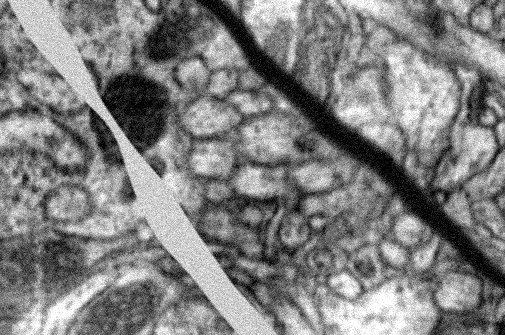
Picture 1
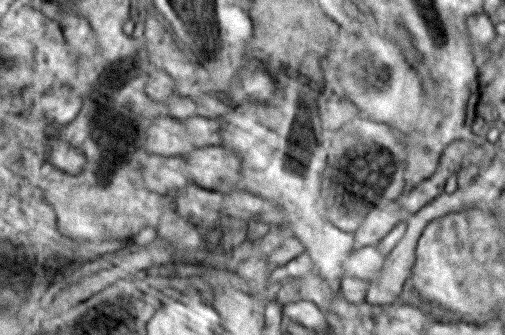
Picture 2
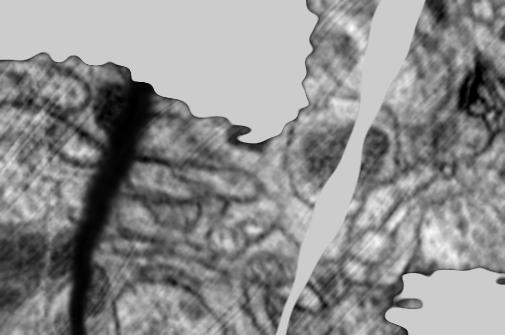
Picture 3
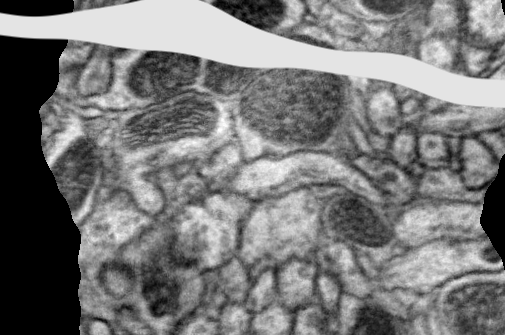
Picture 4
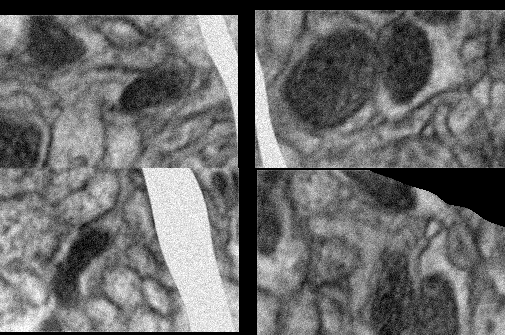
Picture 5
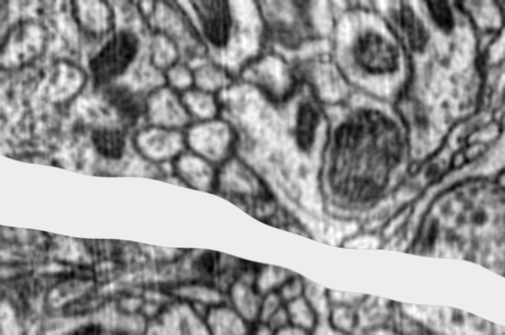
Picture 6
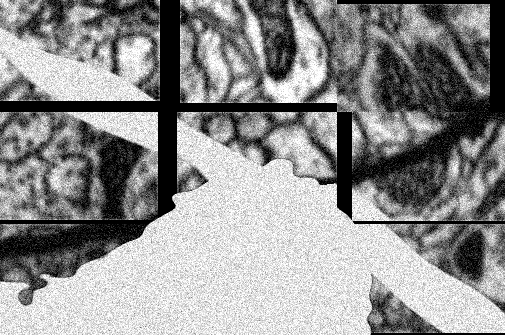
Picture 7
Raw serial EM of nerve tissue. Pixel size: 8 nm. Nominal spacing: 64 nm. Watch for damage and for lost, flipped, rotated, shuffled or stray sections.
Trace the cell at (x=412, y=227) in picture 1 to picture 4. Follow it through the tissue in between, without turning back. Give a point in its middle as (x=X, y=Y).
(x=383, y=111)

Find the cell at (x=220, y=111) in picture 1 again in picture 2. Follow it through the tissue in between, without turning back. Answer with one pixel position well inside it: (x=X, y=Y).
(x=167, y=137)

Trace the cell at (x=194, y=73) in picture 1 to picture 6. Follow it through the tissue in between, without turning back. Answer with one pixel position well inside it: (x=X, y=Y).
(x=165, y=50)

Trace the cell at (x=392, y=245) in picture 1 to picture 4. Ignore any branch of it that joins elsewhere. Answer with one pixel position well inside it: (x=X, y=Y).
(x=411, y=111)

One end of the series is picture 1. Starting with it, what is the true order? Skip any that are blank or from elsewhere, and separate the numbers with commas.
1, 3, 2, 6, 7, 5, 4

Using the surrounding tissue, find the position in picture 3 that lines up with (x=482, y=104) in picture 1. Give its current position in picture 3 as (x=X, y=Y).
(x=473, y=94)

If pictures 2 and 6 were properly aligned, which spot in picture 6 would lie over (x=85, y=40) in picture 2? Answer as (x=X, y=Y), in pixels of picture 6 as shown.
(x=95, y=8)

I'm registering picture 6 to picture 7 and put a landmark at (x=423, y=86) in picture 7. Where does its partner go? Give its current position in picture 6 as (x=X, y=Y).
(x=386, y=42)

